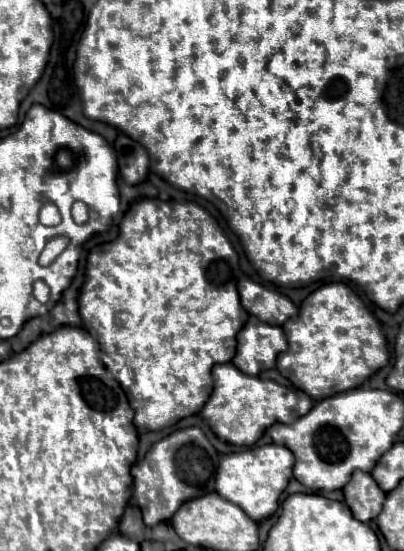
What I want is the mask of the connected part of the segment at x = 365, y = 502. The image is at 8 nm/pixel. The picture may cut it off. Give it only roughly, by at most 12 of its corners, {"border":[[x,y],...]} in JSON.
{"border":[[353,472],[345,504],[361,522],[377,518],[385,500],[373,476]]}

